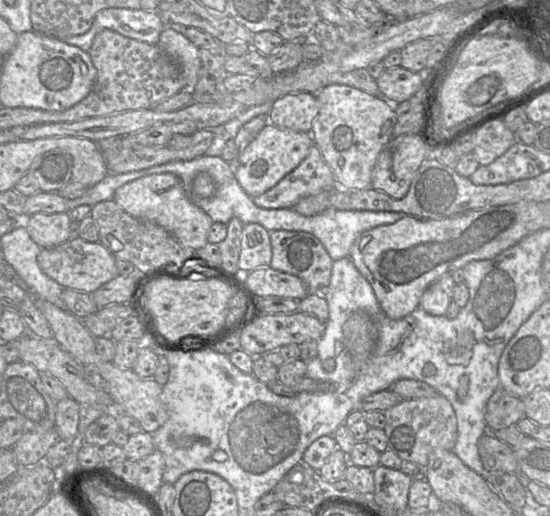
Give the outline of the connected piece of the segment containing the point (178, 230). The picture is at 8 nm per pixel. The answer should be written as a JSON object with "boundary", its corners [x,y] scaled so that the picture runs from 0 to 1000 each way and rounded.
{"boundary":[[[276,337],[233,353],[209,370],[205,388],[238,419],[293,438],[338,481],[362,484],[378,471],[376,455],[389,430],[344,388],[318,337]]]}

